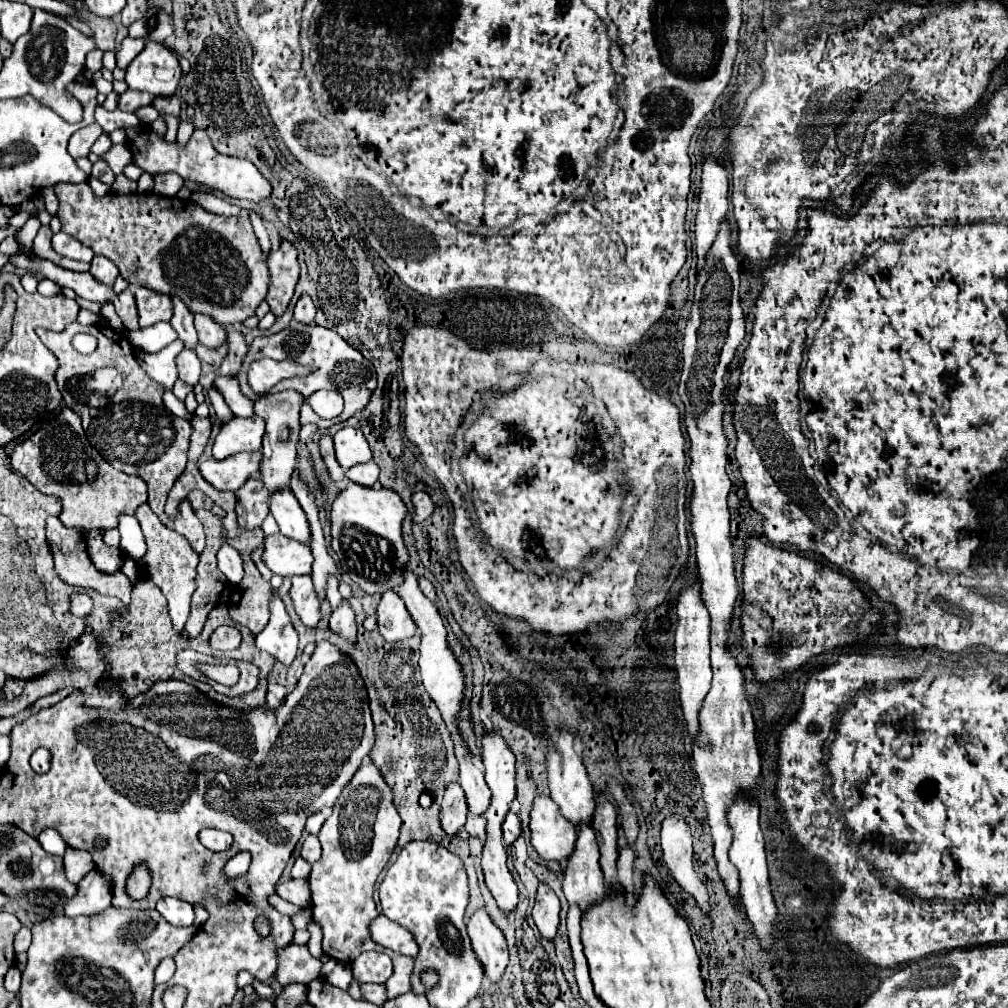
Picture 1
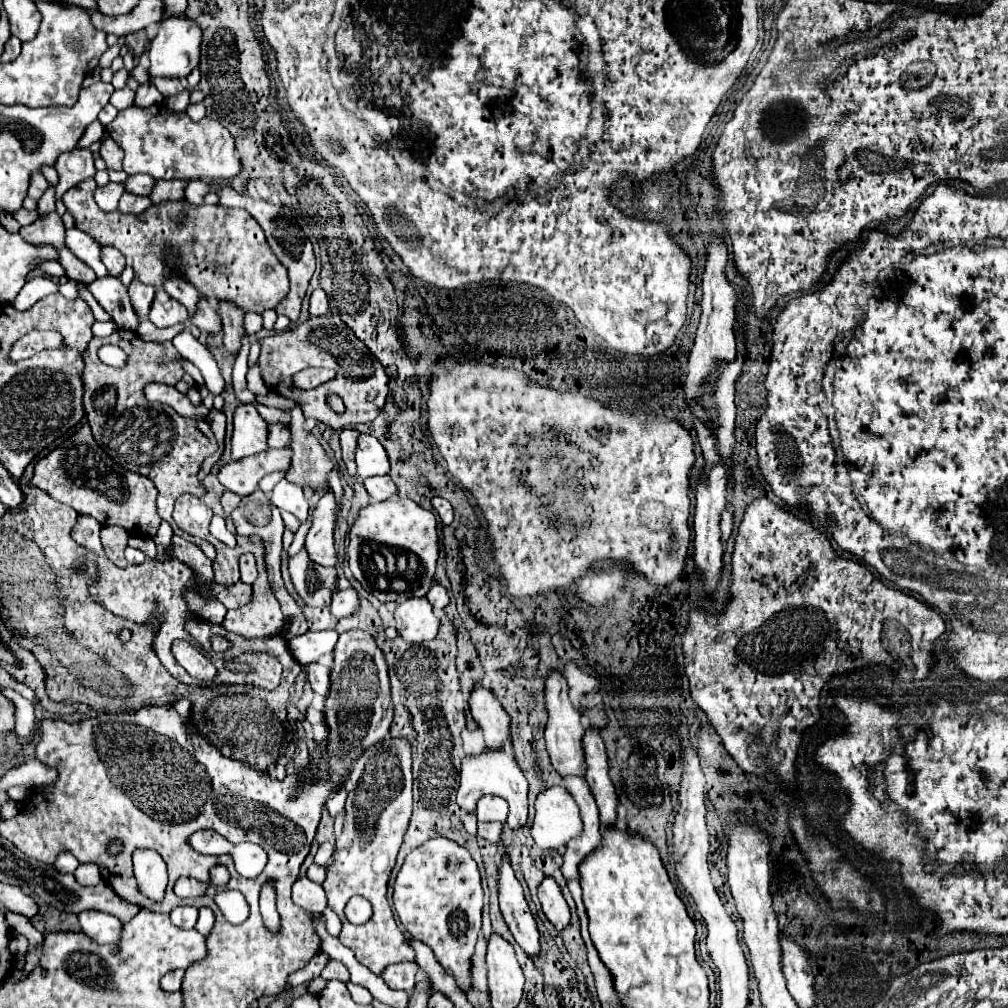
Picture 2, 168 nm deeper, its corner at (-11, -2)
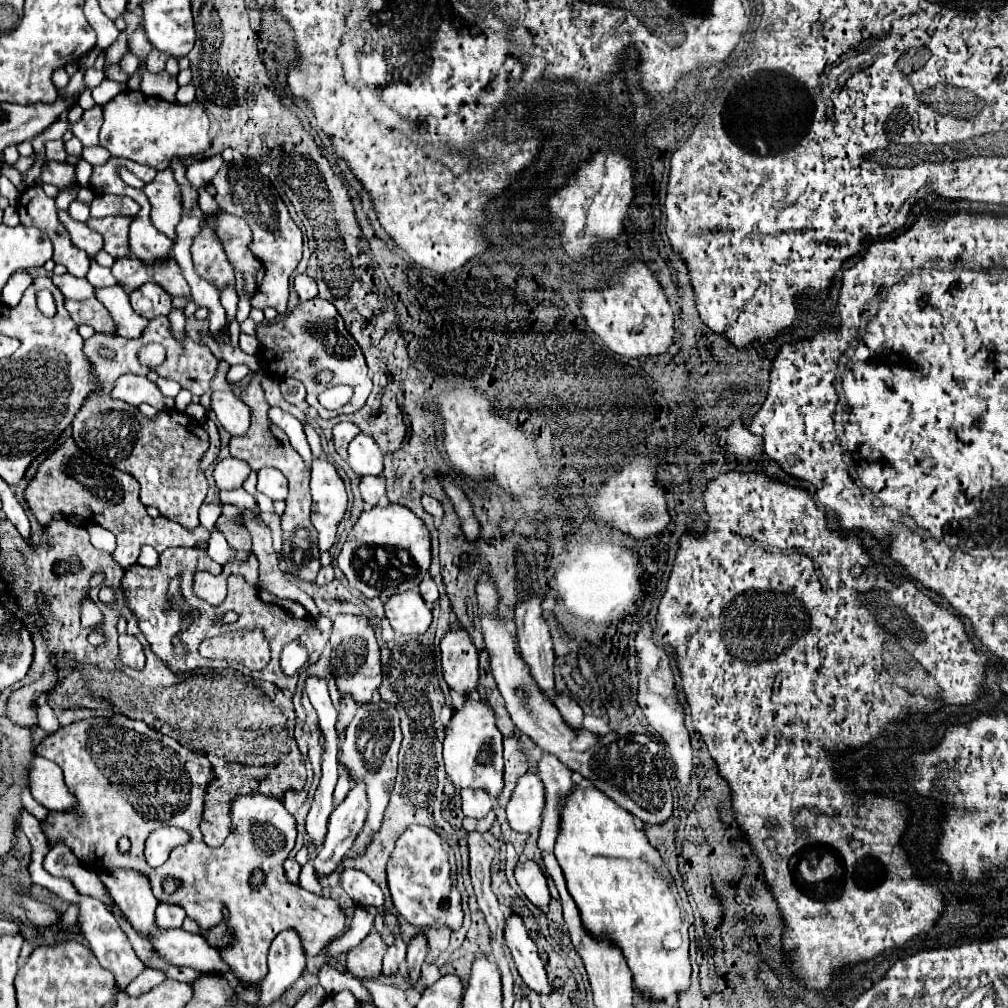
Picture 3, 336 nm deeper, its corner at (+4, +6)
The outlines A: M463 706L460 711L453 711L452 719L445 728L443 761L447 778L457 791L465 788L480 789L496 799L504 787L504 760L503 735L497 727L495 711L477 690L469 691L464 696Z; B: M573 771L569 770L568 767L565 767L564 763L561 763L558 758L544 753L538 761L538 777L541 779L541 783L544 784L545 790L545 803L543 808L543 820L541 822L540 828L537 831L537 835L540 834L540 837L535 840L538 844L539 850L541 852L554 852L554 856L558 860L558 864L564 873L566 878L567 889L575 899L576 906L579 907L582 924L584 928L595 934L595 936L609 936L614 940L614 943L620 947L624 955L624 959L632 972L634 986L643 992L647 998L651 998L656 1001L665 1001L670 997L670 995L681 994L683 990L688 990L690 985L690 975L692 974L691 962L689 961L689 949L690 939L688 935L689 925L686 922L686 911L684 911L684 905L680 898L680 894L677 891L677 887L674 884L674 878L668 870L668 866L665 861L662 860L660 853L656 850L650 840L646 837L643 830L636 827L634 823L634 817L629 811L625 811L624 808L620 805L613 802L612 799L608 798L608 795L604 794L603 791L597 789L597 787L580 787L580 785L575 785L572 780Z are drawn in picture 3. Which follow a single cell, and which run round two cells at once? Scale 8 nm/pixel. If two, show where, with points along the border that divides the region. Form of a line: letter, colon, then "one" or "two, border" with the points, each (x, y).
A: one
B: two, border (575, 785), (567, 793), (559, 808), (560, 819), (553, 851)

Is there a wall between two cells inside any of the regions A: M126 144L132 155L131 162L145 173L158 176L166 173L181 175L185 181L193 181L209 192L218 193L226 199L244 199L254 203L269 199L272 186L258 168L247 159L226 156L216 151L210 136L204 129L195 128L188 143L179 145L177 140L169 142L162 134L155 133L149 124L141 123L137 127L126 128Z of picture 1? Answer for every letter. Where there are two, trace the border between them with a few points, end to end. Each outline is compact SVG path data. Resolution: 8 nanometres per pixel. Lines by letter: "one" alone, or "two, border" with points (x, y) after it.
A: one

